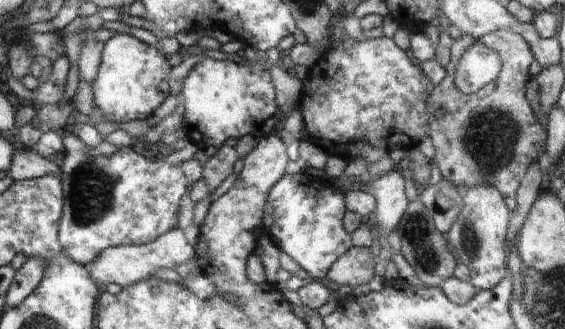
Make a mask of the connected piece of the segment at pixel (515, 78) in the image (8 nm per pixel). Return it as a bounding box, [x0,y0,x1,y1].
[429,30,546,210]

